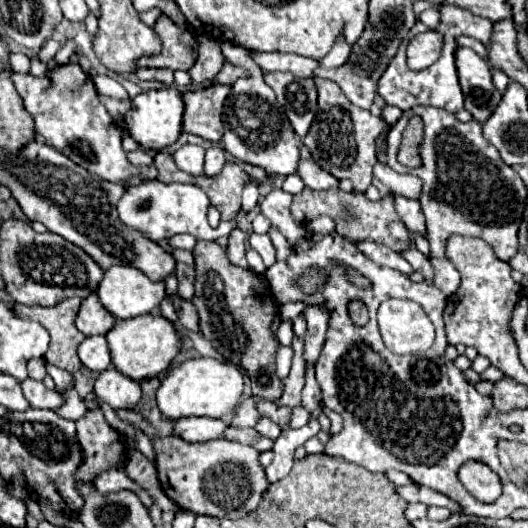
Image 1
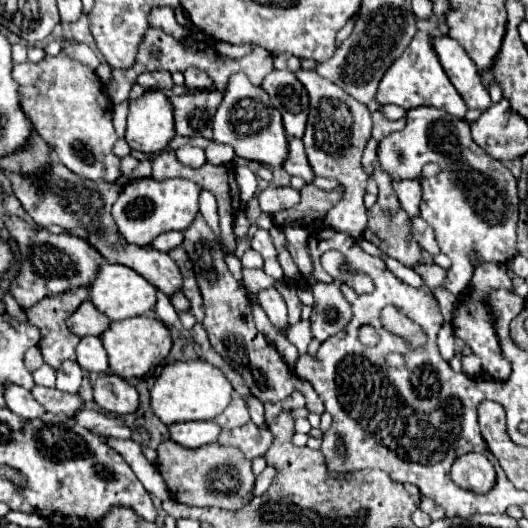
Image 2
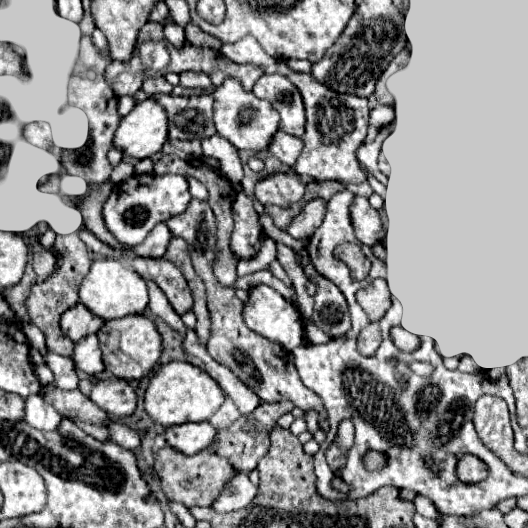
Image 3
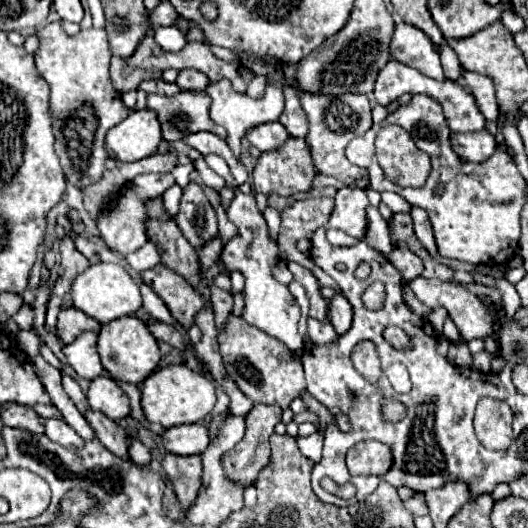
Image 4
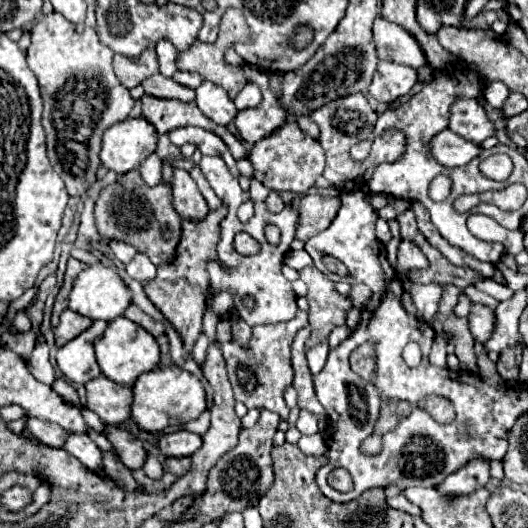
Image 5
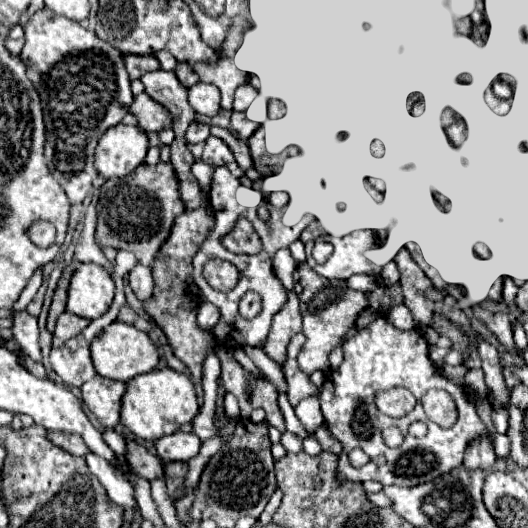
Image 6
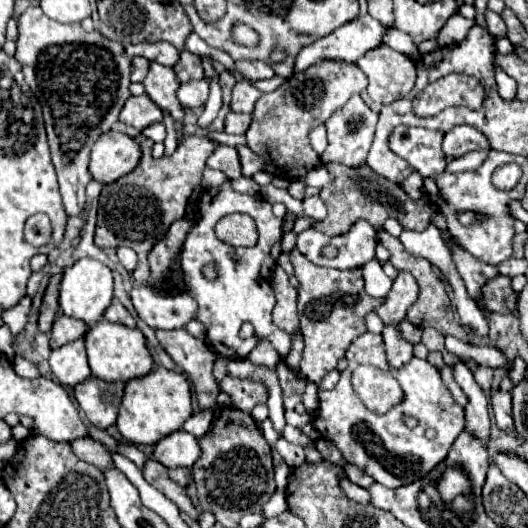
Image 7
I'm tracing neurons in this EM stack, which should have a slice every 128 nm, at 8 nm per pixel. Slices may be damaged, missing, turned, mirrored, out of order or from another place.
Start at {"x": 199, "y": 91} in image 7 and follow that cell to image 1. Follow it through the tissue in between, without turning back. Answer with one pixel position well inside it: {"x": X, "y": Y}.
{"x": 252, "y": 107}

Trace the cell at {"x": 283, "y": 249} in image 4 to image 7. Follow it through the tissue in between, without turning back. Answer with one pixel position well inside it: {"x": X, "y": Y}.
{"x": 357, "y": 194}

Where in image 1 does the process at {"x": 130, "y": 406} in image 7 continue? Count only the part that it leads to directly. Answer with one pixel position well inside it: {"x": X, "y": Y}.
{"x": 203, "y": 388}

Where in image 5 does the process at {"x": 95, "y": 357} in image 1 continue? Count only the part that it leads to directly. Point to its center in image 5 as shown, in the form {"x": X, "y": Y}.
{"x": 76, "y": 361}

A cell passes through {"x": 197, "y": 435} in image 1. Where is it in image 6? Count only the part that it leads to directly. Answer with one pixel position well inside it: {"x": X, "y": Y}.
{"x": 180, "y": 447}

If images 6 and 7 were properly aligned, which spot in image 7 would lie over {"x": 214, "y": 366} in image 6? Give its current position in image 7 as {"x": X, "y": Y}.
{"x": 214, "y": 366}

